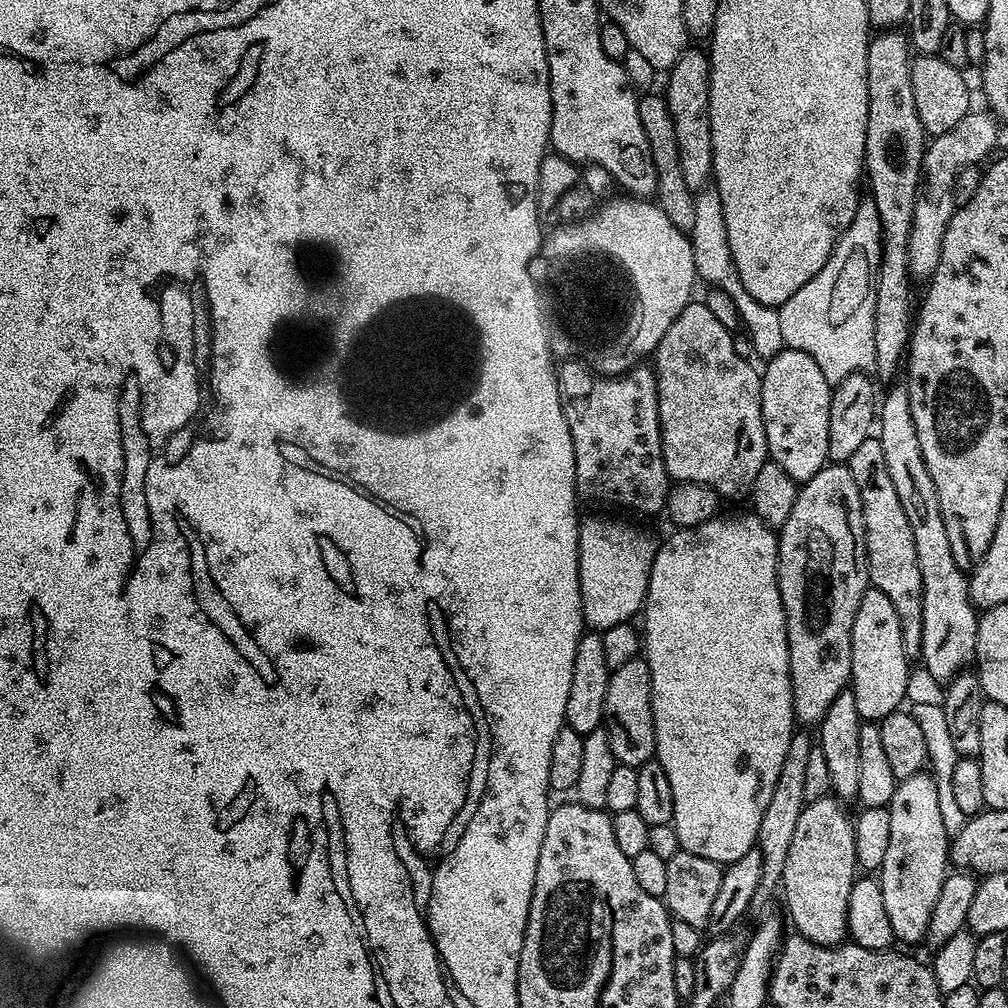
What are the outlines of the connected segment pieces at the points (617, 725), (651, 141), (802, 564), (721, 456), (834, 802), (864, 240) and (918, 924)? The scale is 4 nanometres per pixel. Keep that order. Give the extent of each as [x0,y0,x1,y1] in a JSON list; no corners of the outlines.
[[604,658,656,768],[636,94,696,230],[776,462,870,725],[654,302,769,498],[780,794,858,948],[779,198,880,386],[878,771,950,944]]

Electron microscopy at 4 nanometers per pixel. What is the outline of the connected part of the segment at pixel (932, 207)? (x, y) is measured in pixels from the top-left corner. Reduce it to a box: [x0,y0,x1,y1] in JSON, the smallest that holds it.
[908,111,997,281]

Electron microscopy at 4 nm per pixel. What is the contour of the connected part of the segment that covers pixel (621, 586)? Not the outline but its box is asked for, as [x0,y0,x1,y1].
[580,520,657,630]

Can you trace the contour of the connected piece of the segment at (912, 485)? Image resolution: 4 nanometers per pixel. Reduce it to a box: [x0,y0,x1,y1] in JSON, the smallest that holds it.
[878,382,978,682]

